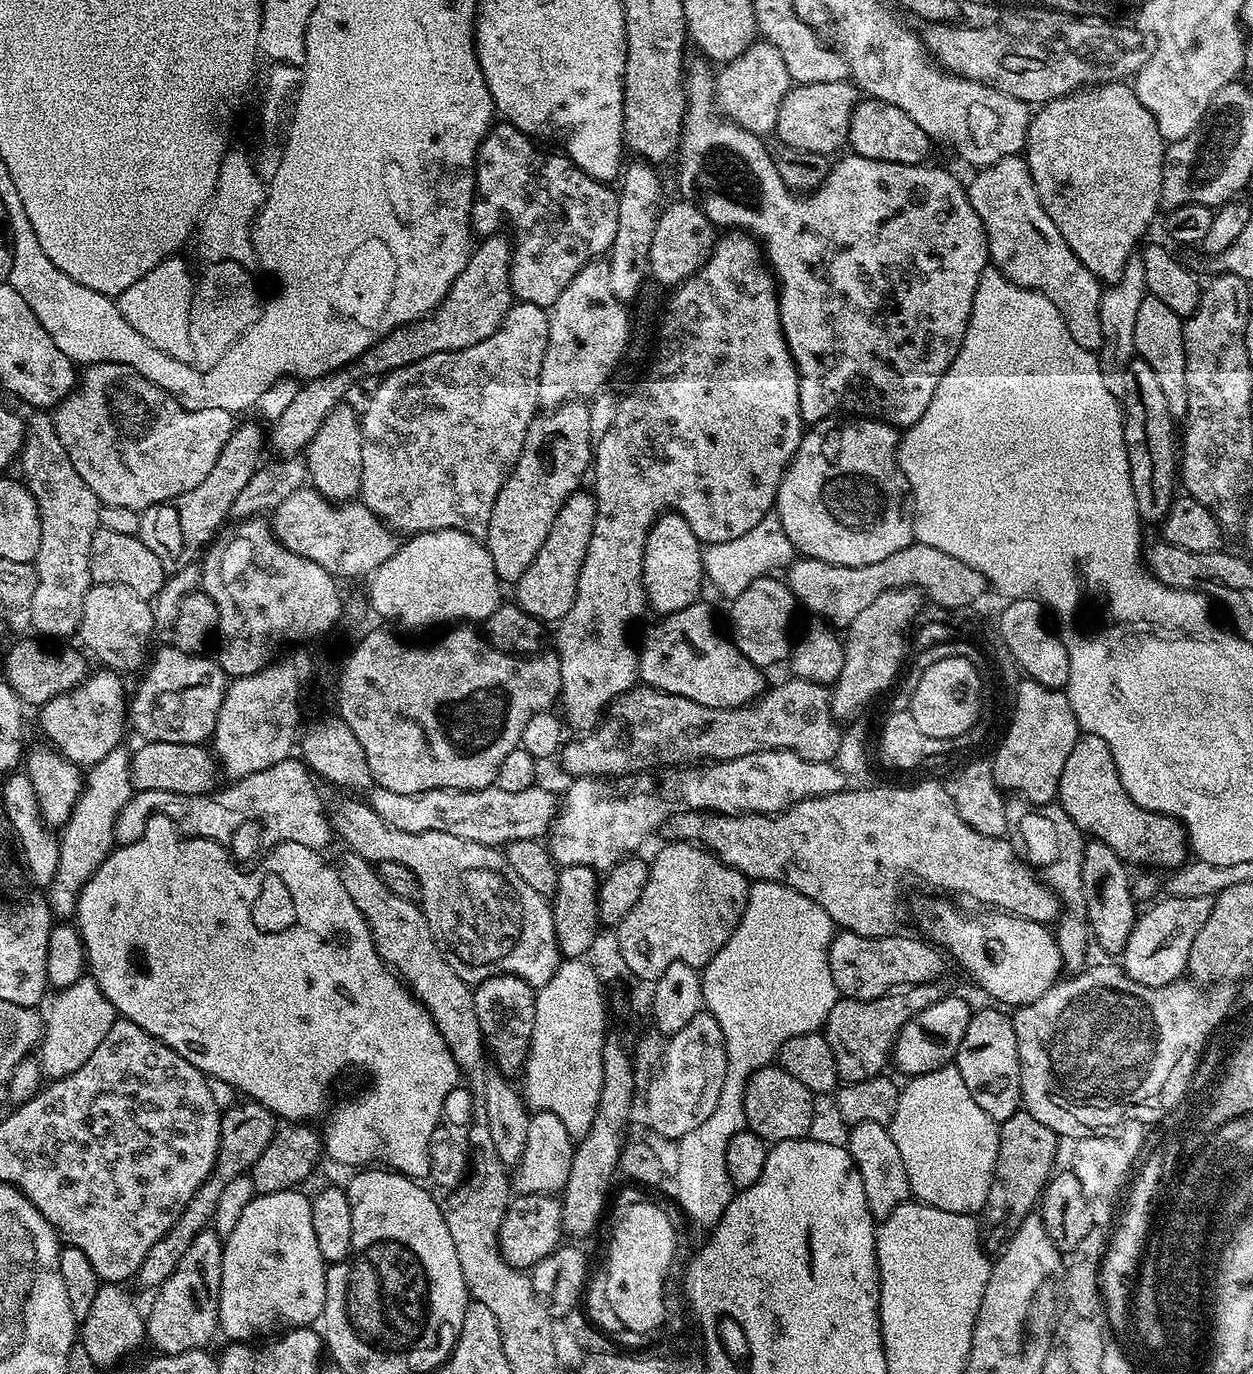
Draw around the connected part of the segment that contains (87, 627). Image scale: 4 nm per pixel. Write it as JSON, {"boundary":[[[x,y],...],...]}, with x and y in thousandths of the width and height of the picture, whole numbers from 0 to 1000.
{"boundary":[[[74,425],[65,438],[62,466],[68,469],[66,471],[71,475],[73,474],[83,483],[81,484],[84,487],[100,491],[99,489],[107,488],[109,485],[111,487],[116,483],[119,477],[118,468],[121,466],[121,456],[123,456],[122,440],[107,432],[104,426]]]}

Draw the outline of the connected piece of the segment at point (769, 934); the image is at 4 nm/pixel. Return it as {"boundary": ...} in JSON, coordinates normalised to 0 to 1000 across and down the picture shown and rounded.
{"boundary":[[[605,640],[597,648],[597,659],[586,680],[570,694],[566,702],[560,705],[562,715],[562,734],[573,741],[576,747],[578,761],[581,768],[579,787],[573,799],[573,805],[560,820],[542,830],[543,842],[540,859],[540,870],[549,885],[563,895],[575,890],[579,881],[586,873],[586,862],[581,853],[579,841],[581,832],[586,825],[595,823],[594,795],[597,793],[597,785],[606,777],[614,777],[620,771],[623,763],[630,755],[644,751],[657,749],[661,744],[662,735],[666,735],[669,723],[666,709],[661,699],[661,690],[664,688],[666,673],[655,658],[650,658],[643,651],[630,646],[628,643],[619,643],[616,640]]]}

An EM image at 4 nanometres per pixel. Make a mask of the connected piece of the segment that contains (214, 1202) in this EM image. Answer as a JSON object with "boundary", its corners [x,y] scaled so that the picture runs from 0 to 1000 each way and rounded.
{"boundary":[[[204,802],[194,803],[185,805],[189,806],[185,806],[183,809],[181,807],[176,813],[176,836],[164,860],[161,860],[161,863],[155,866],[155,872],[148,875],[148,881],[142,884],[139,892],[136,892],[136,895],[132,895],[132,898],[129,898],[129,901],[126,901],[123,907],[120,907],[117,916],[113,916],[113,921],[108,928],[108,931],[112,932],[113,937],[125,939],[131,934],[131,932],[139,927],[140,923],[148,915],[148,910],[154,906],[155,901],[168,892],[171,881],[174,881],[174,874],[180,860],[200,852],[203,846],[206,846],[209,837],[212,837],[214,832],[219,828],[222,823],[222,815],[218,812],[217,809]]]}

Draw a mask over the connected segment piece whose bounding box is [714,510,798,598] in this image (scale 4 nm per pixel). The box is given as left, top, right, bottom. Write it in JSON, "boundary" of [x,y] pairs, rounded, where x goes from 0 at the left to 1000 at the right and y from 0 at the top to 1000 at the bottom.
{"boundary":[[[619,371],[613,373],[602,386],[595,386],[590,392],[583,392],[583,394],[573,394],[570,397],[571,402],[571,428],[580,435],[586,435],[599,426],[605,421],[619,417],[619,413],[628,414],[636,407],[635,399],[627,392],[627,386],[624,386],[624,380]]]}

